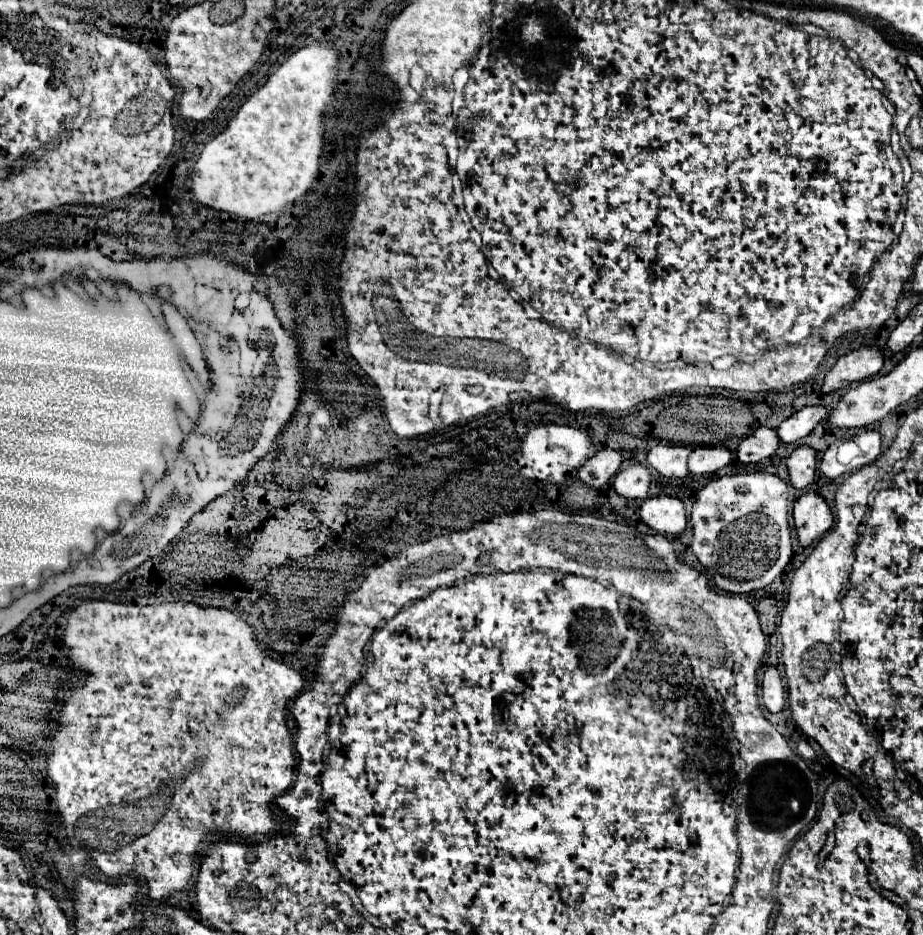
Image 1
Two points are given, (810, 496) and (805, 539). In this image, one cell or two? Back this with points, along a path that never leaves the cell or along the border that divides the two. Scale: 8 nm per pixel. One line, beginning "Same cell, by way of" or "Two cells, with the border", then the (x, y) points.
Same cell, by way of (808, 535)

